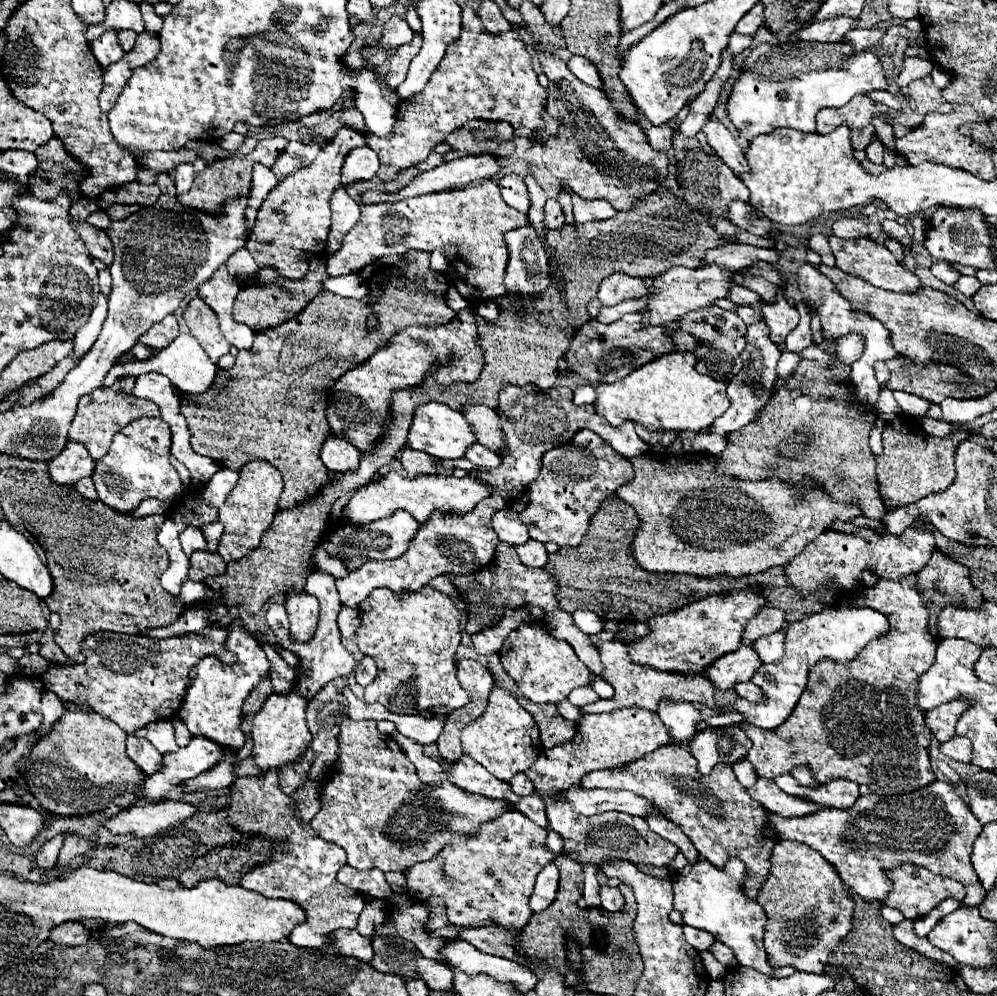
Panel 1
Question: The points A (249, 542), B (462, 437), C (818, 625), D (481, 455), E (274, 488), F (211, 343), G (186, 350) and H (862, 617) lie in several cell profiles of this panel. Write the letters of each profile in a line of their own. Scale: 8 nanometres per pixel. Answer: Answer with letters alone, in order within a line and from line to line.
A E
B
C H
D
F
G

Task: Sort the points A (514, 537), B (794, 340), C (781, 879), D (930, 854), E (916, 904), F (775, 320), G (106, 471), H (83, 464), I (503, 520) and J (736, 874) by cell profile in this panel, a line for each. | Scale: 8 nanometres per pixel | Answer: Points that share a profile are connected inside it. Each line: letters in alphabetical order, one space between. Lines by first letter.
A I
B
C
D
E
F
G
H
J

